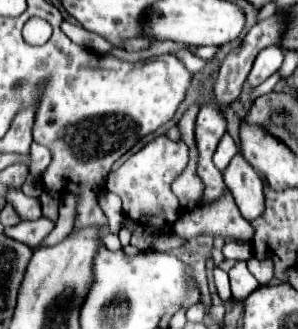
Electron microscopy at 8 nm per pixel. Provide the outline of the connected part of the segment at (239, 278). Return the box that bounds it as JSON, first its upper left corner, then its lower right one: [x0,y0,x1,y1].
[228,260,258,300]

